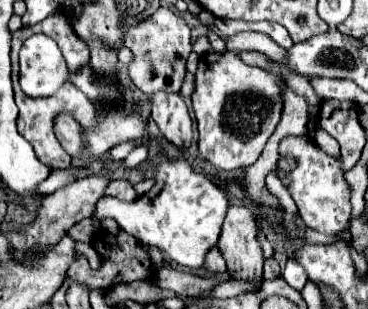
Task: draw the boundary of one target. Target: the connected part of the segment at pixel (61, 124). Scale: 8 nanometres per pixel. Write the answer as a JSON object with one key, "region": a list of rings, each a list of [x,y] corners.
{"region":[[[60,113],[56,117],[54,129],[56,129],[56,137],[62,143],[62,147],[72,157],[78,157],[80,151],[84,149],[84,137],[80,137],[80,125],[68,113]]]}

